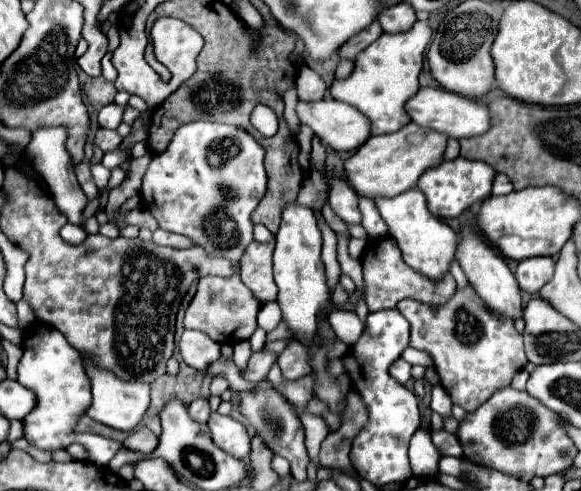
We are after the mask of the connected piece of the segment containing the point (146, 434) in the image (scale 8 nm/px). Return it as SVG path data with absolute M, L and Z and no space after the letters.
M139 429L139 431L135 431L135 433L127 439L127 443L123 443L123 445L129 447L129 449L133 449L133 451L141 451L141 453L149 455L149 453L155 451L157 443L159 443L159 439L153 435L153 431L149 431L149 429Z

